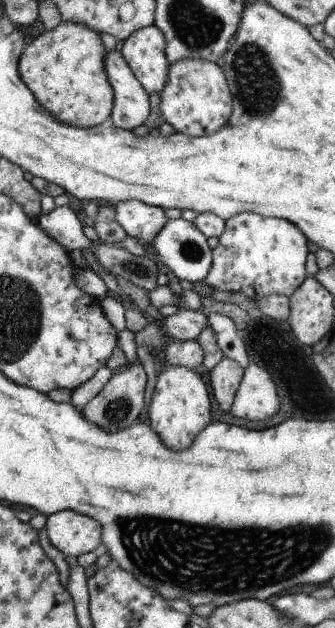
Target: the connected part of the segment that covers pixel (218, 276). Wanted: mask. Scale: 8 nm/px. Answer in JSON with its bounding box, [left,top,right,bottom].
[204,213,306,299]

